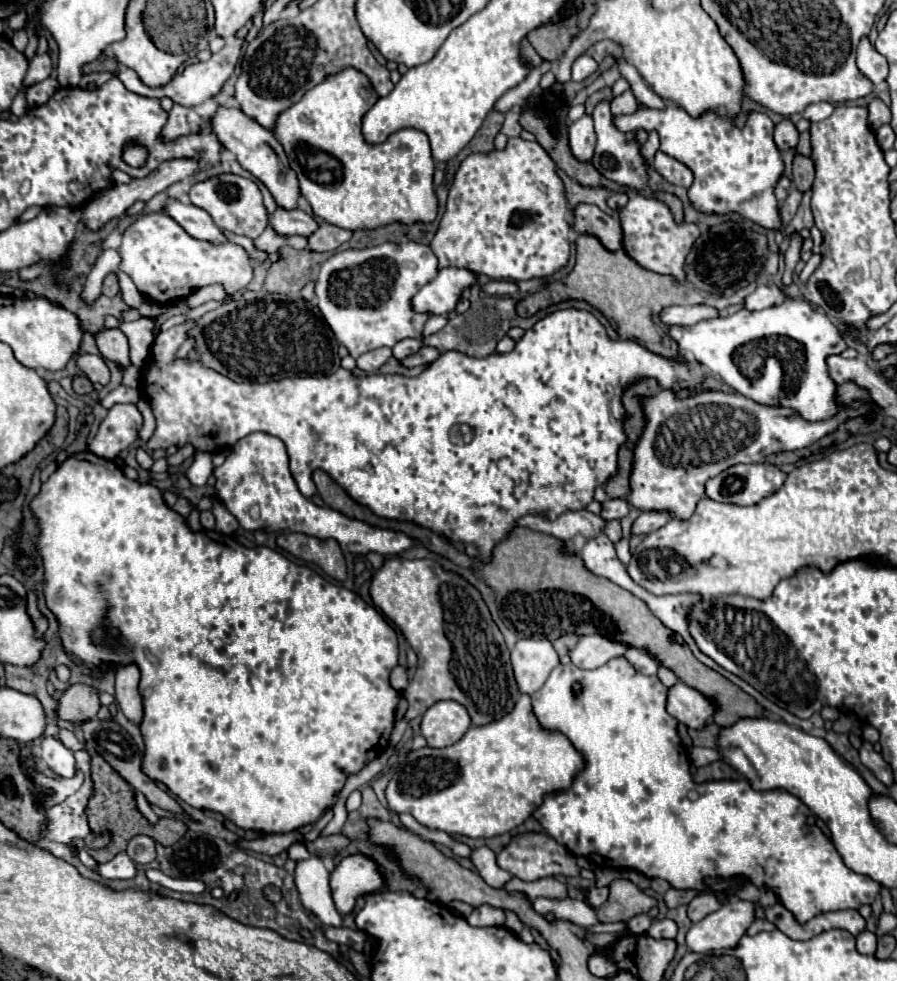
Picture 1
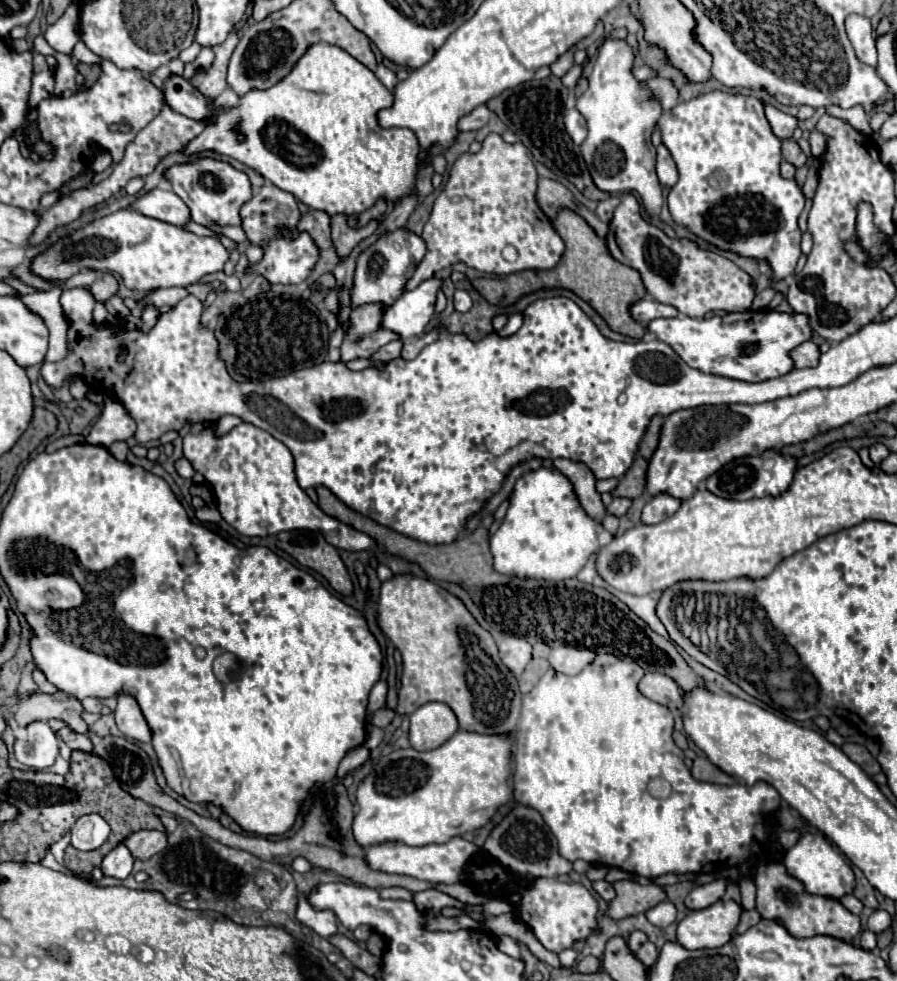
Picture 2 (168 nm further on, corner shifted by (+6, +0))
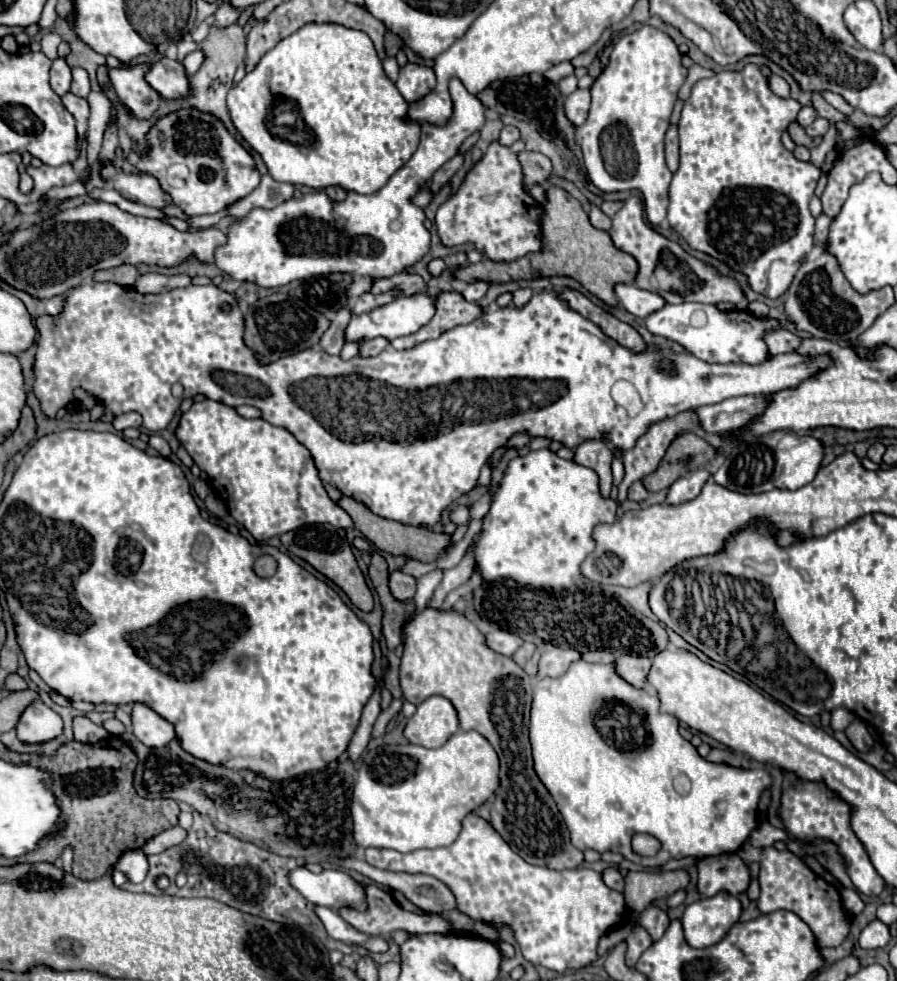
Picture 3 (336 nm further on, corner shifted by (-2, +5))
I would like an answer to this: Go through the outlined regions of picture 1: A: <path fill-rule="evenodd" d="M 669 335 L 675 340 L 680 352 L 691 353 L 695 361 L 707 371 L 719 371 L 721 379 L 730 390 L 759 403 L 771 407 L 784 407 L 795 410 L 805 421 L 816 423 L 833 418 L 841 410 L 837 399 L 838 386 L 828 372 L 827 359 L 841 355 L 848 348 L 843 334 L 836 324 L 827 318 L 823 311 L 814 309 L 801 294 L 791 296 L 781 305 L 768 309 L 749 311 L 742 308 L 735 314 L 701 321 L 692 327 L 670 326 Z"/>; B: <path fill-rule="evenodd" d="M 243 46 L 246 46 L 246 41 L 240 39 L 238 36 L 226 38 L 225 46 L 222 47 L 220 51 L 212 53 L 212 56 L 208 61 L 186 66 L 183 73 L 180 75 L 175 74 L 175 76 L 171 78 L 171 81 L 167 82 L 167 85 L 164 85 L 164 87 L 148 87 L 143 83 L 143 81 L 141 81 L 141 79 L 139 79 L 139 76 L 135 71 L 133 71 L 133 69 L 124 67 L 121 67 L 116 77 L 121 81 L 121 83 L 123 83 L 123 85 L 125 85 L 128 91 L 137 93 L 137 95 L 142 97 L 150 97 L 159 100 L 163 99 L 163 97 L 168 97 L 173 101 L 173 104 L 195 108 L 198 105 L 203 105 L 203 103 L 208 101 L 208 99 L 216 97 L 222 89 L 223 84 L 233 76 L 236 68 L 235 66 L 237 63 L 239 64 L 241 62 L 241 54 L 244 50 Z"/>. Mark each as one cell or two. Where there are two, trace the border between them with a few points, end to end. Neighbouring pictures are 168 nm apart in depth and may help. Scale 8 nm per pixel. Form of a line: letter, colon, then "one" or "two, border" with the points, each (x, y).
A: one
B: one

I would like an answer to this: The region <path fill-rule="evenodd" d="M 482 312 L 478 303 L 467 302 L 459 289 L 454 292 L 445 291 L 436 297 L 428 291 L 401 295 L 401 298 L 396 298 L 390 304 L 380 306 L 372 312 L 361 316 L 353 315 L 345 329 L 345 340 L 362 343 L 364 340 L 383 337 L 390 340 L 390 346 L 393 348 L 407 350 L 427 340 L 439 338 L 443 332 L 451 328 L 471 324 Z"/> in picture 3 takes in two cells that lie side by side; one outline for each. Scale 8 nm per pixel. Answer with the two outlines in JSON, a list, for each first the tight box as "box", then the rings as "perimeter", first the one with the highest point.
[{"box":[390,289,483,350],"perimeter":[[[459,289],[454,292],[445,291],[436,296],[435,306],[436,312],[427,326],[415,334],[400,336],[396,340],[391,340],[390,346],[397,350],[411,349],[427,340],[439,338],[443,332],[447,332],[451,328],[471,324],[483,312],[478,303],[467,302]]]},{"box":[345,291,436,343],"perimeter":[[[428,291],[416,292],[407,296],[401,295],[401,298],[396,298],[390,304],[380,306],[372,312],[361,316],[353,315],[345,329],[345,340],[346,342],[362,343],[364,340],[383,337],[391,341],[400,336],[415,334],[433,319],[436,312],[435,300],[436,297],[429,294]]]}]

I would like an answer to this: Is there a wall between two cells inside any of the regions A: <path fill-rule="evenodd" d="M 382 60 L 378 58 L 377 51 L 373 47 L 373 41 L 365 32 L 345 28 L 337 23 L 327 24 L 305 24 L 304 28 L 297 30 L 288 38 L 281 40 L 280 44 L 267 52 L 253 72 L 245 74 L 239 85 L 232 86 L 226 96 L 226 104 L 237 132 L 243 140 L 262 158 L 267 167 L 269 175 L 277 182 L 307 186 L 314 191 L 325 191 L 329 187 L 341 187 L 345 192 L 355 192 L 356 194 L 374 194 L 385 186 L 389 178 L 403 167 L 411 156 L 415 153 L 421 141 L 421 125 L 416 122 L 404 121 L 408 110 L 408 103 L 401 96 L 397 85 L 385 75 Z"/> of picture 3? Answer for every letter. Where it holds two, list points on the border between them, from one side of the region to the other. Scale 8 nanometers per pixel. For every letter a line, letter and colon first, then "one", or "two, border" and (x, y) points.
A: one

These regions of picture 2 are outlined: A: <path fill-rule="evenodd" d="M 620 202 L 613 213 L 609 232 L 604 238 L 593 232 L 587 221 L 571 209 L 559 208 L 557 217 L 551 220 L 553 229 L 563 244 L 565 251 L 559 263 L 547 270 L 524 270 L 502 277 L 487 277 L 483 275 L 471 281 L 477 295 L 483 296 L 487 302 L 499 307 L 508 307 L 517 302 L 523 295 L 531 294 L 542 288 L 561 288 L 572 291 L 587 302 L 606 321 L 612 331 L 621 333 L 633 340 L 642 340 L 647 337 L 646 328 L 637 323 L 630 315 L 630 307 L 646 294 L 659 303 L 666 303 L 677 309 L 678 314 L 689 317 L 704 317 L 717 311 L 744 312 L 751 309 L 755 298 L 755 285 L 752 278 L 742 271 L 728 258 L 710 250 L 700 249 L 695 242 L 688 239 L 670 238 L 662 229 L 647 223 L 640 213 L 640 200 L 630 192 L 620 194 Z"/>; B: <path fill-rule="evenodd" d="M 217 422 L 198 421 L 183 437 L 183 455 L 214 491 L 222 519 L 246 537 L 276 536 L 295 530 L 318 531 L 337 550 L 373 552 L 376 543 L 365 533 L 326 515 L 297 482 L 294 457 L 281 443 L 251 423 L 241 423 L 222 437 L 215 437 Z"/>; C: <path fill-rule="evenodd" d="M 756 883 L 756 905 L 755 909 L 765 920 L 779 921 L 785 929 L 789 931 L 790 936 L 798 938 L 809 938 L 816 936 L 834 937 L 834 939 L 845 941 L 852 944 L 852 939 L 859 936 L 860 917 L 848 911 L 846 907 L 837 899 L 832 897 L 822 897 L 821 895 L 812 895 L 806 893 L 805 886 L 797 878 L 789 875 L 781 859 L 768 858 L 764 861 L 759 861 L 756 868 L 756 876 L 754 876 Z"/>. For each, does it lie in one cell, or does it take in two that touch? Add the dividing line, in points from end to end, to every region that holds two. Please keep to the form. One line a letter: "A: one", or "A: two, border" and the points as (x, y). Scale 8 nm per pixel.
A: two, border (604, 238), (608, 251), (622, 264), (631, 266), (639, 274), (646, 293)
B: one
C: one

